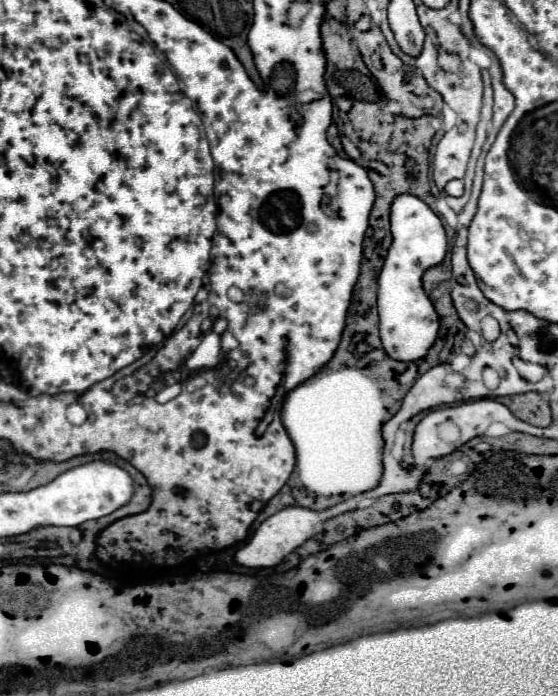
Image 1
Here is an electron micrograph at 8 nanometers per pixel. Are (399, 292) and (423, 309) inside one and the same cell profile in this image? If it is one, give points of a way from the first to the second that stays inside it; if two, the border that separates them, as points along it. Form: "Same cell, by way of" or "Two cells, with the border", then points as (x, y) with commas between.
Same cell, by way of (418, 306)

